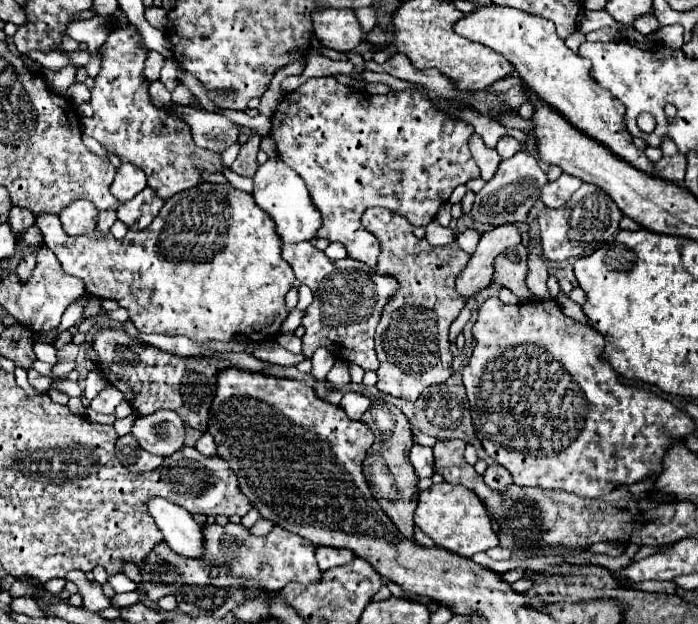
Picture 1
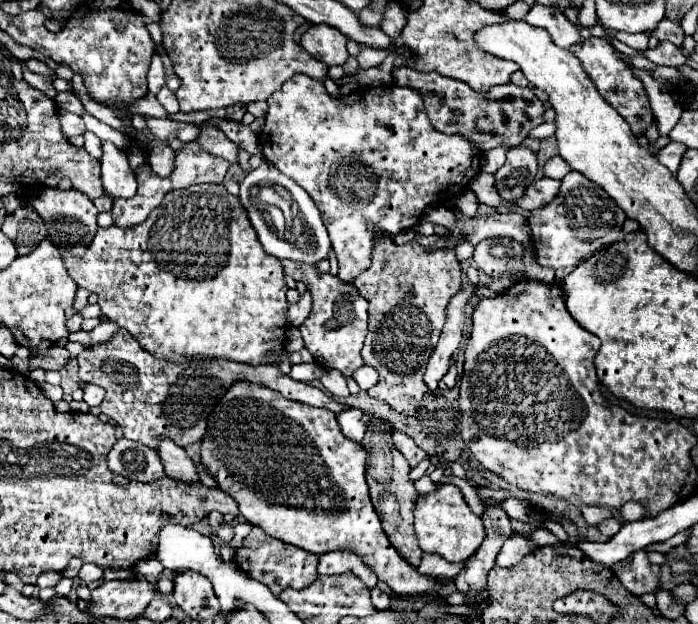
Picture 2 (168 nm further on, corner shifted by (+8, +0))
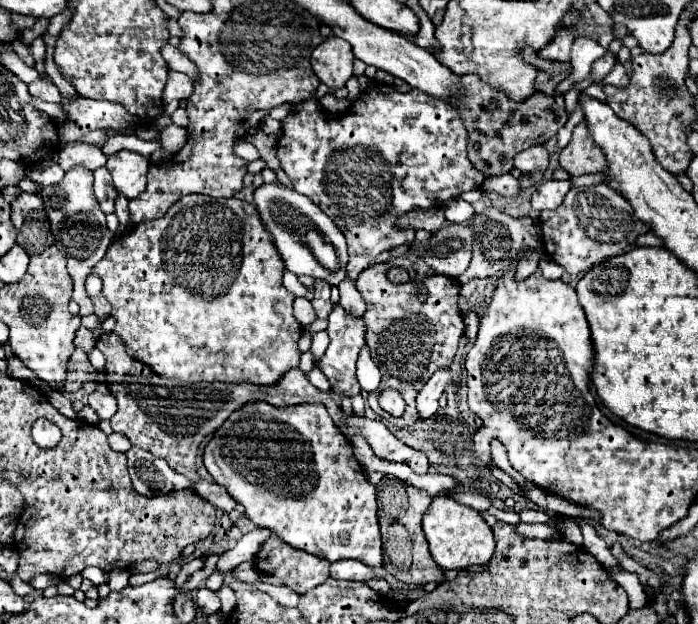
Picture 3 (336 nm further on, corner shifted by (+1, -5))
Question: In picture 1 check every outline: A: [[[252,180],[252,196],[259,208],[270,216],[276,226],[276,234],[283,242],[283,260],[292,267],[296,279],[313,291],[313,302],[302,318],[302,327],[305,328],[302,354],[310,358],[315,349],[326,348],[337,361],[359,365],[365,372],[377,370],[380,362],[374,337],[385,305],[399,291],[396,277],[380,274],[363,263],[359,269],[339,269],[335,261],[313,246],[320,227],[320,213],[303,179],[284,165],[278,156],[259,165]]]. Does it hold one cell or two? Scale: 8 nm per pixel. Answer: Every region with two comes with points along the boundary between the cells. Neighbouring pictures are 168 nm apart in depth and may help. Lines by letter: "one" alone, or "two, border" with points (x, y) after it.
A: two, border (311, 242), (309, 240), (301, 240), (296, 243), (283, 243)

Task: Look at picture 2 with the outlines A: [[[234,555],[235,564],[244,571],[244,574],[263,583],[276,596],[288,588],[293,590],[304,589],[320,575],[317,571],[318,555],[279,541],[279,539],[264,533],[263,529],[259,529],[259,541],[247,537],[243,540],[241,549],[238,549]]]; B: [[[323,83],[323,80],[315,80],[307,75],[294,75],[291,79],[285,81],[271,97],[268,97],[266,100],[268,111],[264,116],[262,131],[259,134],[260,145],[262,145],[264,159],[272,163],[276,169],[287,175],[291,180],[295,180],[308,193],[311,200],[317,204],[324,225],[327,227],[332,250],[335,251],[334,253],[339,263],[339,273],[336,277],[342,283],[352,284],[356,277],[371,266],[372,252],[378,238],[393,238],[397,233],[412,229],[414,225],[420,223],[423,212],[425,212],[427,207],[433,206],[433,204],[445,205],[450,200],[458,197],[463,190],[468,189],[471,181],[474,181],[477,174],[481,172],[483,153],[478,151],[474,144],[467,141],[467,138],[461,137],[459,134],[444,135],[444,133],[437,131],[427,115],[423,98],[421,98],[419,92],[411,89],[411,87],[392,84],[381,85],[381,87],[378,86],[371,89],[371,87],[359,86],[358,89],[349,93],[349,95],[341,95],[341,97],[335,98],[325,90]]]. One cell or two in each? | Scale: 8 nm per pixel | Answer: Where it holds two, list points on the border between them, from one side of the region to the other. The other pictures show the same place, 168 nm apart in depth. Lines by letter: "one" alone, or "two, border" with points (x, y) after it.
A: one
B: one

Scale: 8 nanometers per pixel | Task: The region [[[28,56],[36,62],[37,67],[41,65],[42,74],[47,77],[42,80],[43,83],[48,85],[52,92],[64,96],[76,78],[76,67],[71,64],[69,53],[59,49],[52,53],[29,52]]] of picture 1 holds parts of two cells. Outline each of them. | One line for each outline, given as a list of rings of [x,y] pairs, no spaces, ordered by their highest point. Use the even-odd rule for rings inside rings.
[[[61,49],[52,51],[52,53],[29,52],[28,56],[36,62],[37,67],[41,65],[41,70],[60,71],[64,67],[72,65],[69,53],[61,51]]]
[[[68,65],[60,71],[43,70],[42,74],[45,74],[45,77],[47,77],[47,79],[42,81],[46,85],[48,85],[52,92],[57,92],[58,95],[64,96],[68,87],[75,81],[75,73],[76,67],[73,65]]]

